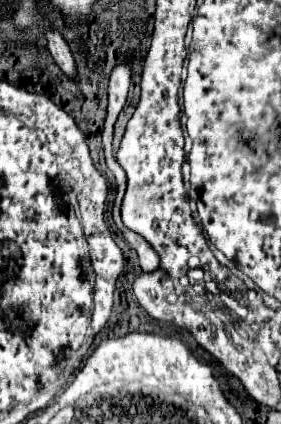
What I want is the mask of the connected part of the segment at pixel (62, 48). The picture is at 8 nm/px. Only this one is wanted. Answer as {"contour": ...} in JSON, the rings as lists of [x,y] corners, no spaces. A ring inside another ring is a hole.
{"contour":[[[47,30],[45,36],[47,36],[47,48],[49,48],[51,56],[55,58],[57,66],[63,70],[65,76],[69,76],[71,80],[77,80],[77,66],[75,66],[75,60],[71,56],[69,46],[63,40],[63,36],[57,30]]]}

